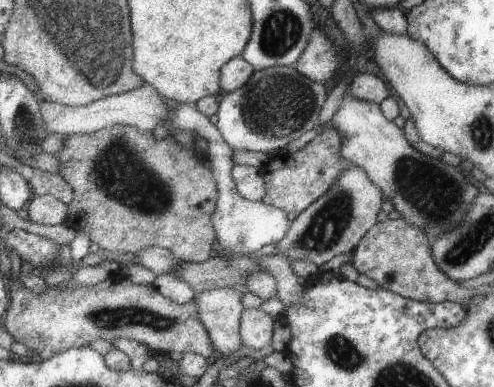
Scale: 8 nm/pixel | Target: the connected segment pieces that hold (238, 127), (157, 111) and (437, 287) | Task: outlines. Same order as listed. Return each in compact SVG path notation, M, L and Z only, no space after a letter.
M293 65L253 71L244 86L220 97L217 127L233 149L267 154L284 152L289 142L318 127L318 114L328 97L326 94L325 83L306 78Z
M146 82L142 88L136 88L136 90L131 90L124 94L107 96L88 106L66 106L66 104L46 100L44 100L42 104L42 116L44 116L46 124L48 124L50 134L62 135L79 134L86 136L116 125L132 125L142 131L152 132L154 128L156 128L158 124L162 124L162 120L168 118L173 111L163 102L162 96L156 88Z
M388 219L378 222L363 237L358 248L352 252L352 266L358 274L372 278L382 289L392 291L407 299L441 303L450 301L463 305L466 310L468 302L475 296L477 290L466 288L460 282L454 282L440 270L435 261L432 241L422 228L410 224L407 220Z

